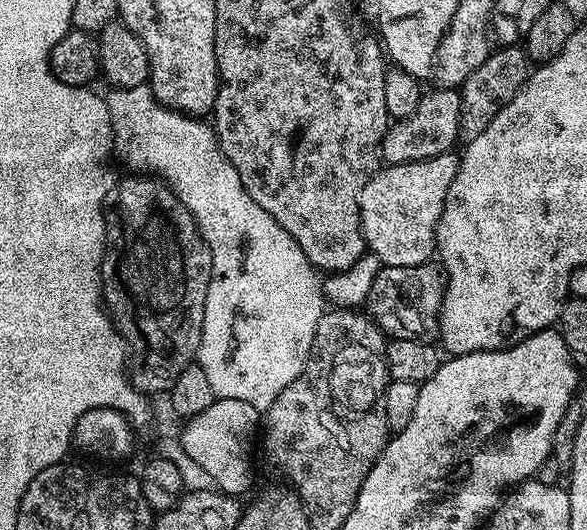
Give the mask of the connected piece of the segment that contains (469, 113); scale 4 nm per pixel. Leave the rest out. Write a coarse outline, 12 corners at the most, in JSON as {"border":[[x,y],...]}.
{"border":[[521,44],[495,48],[460,86],[466,141],[524,87],[532,62]]}

